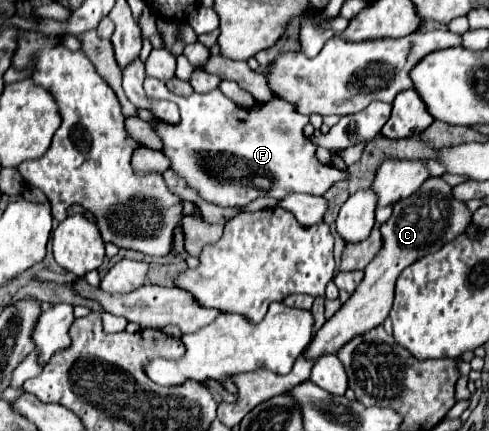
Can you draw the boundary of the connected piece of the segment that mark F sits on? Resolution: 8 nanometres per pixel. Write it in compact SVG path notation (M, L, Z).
M146 78L144 88L146 88L146 94L148 94L150 98L156 98L156 100L170 100L170 102L178 104L178 108L180 108L180 118L182 118L180 124L172 126L172 124L166 124L166 122L160 122L160 120L158 120L158 128L156 128L156 130L158 130L158 134L160 134L162 140L164 140L164 154L172 160L172 170L178 172L192 188L196 188L198 194L200 194L206 202L210 202L210 204L224 206L224 208L234 208L234 206L246 206L246 204L250 204L252 200L256 200L256 198L260 198L260 196L270 196L270 198L278 198L278 200L284 198L284 196L288 196L288 194L324 196L326 190L328 190L334 182L340 182L340 180L346 180L346 178L348 178L348 172L346 172L346 170L330 168L330 166L324 166L324 164L318 162L318 158L316 158L316 144L310 142L310 140L302 134L302 128L309 123L309 117L298 114L298 112L294 110L294 106L290 106L290 104L286 104L286 102L270 100L268 104L262 104L262 106L258 106L258 108L240 108L240 106L236 106L230 98L226 98L218 88L212 90L212 92L208 92L208 94L196 94L196 92L194 92L192 96L182 98L182 96L172 94L172 92L166 88L166 84L164 84L162 80L156 80L156 78Z

